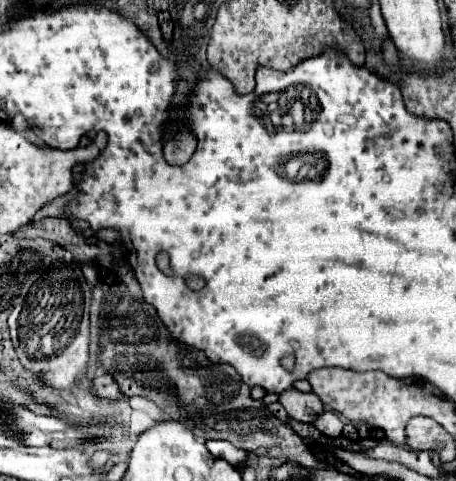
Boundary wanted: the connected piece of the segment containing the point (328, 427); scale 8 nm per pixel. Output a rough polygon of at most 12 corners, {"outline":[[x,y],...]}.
{"outline":[[331,411],[313,425],[327,437],[339,437],[345,423]]}

